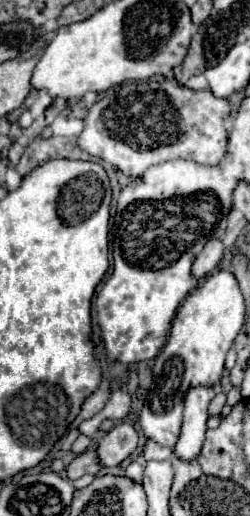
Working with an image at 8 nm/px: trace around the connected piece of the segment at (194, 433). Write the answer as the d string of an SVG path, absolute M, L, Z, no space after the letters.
M190 389L190 393L186 395L184 401L184 423L182 423L182 431L180 431L180 439L174 447L174 455L184 461L190 463L194 459L200 457L202 445L206 441L206 421L208 421L208 405L212 401L212 397L216 395L216 389Z

